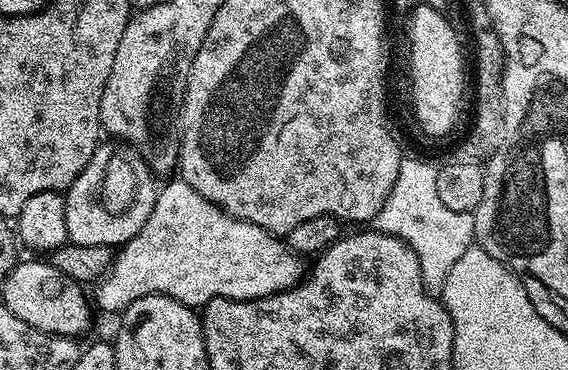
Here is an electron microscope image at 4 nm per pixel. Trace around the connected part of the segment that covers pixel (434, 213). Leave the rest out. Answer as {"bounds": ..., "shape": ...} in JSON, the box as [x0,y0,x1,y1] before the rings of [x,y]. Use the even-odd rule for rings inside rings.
{"bounds":[372,157,476,297],"shape":[[[403,157],[400,161],[400,173],[380,213],[372,221],[377,230],[398,236],[410,246],[412,253],[416,253],[420,261],[420,277],[424,281],[424,289],[435,297],[441,296],[444,281],[448,281],[448,273],[452,273],[452,265],[456,265],[456,261],[460,261],[466,250],[476,243],[473,214],[447,209],[440,202],[440,192],[436,190],[437,176],[438,167],[435,164]]]}

